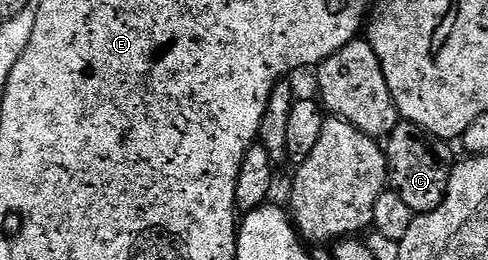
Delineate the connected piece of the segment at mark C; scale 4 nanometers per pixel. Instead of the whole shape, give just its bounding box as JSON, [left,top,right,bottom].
[384,120,452,215]

